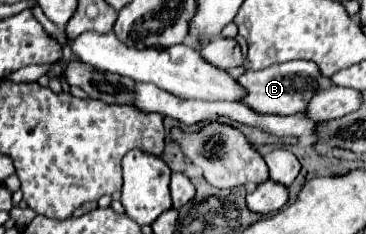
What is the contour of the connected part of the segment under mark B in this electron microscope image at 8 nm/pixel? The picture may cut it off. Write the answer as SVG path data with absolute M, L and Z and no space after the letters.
M288 61L280 65L272 65L262 71L248 69L240 79L240 85L248 91L248 95L242 99L248 107L260 113L276 113L276 115L294 115L304 111L308 107L308 101L320 91L334 87L334 81L320 73L318 65L312 61Z

